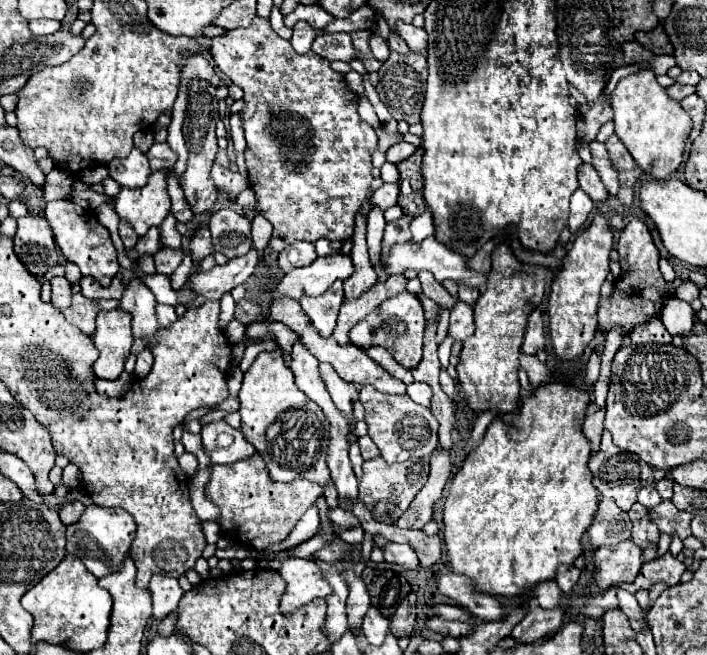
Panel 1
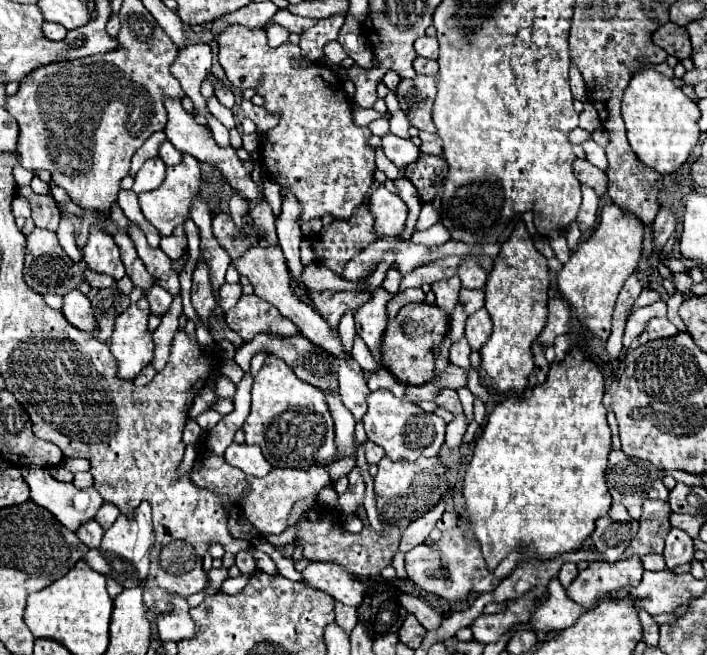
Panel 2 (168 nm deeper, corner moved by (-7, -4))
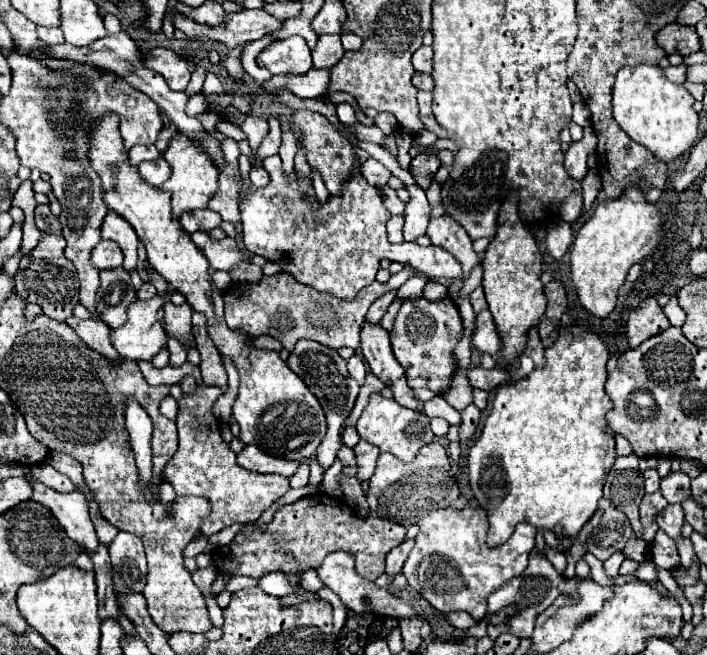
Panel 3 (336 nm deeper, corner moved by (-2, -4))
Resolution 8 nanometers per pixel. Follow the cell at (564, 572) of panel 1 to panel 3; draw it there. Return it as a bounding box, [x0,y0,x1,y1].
[545,546,567,572]

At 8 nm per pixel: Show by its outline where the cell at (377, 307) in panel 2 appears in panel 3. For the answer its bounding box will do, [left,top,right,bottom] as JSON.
[361,322,423,412]

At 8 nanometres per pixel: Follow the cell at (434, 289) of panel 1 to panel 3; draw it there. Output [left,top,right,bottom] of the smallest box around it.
[469,286,487,314]

